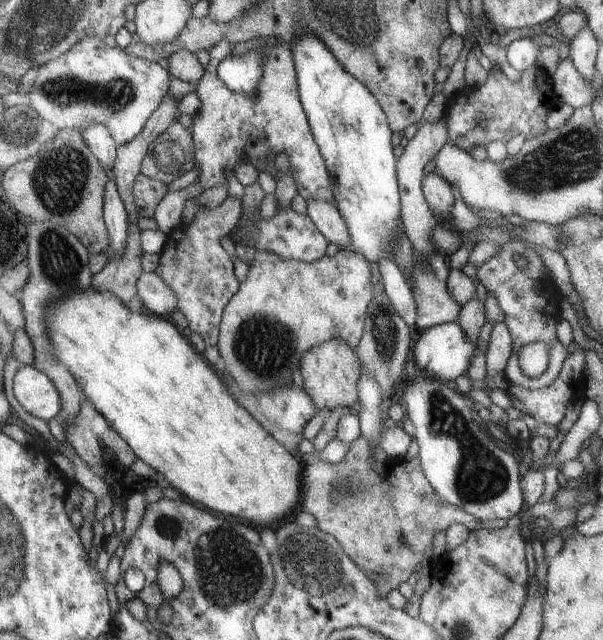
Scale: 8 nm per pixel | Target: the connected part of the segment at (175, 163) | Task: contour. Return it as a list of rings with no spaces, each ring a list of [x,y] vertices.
[[[175,119],[149,144],[139,171],[168,184],[195,167],[194,151],[192,133]]]

